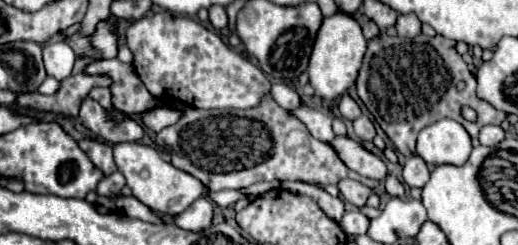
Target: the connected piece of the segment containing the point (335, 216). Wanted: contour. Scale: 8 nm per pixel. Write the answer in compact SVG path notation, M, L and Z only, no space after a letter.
M283 181L281 183L283 189L297 193L297 195L307 195L313 201L317 201L317 205L321 207L321 211L331 217L333 221L341 221L343 213L345 213L345 203L339 197L331 197L323 187L317 187L315 183L303 183L303 181Z

